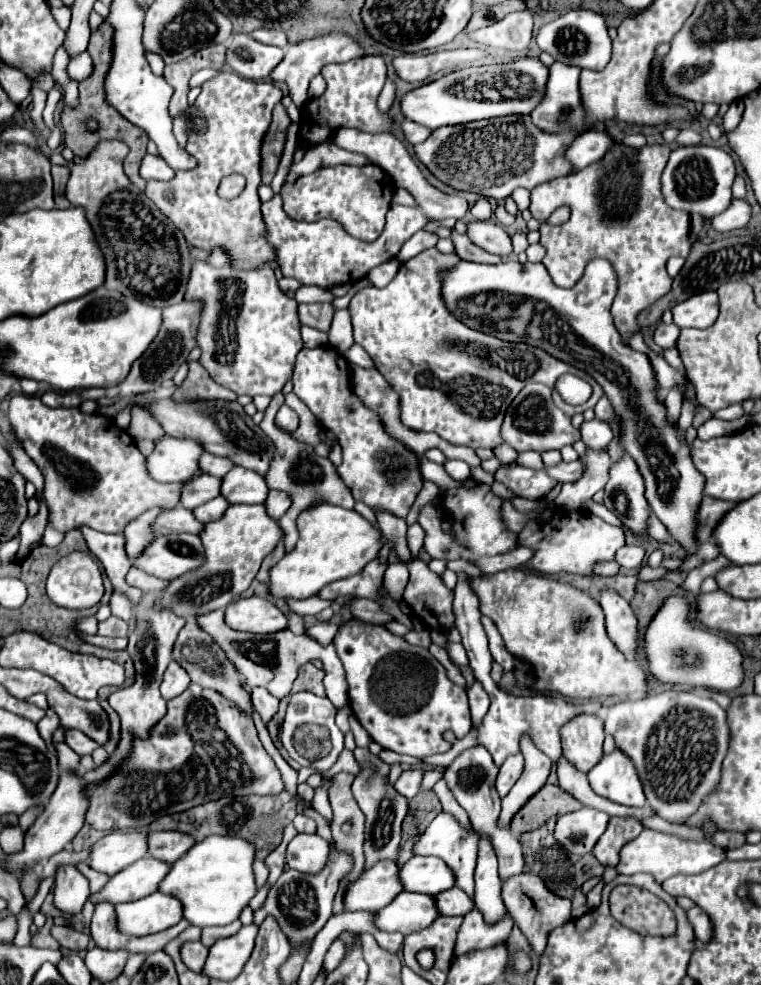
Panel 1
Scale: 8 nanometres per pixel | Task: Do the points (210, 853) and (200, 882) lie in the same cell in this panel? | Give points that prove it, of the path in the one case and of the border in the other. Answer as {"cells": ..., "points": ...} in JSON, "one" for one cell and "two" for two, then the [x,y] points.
{"cells":"one","points":[[212,867]]}

